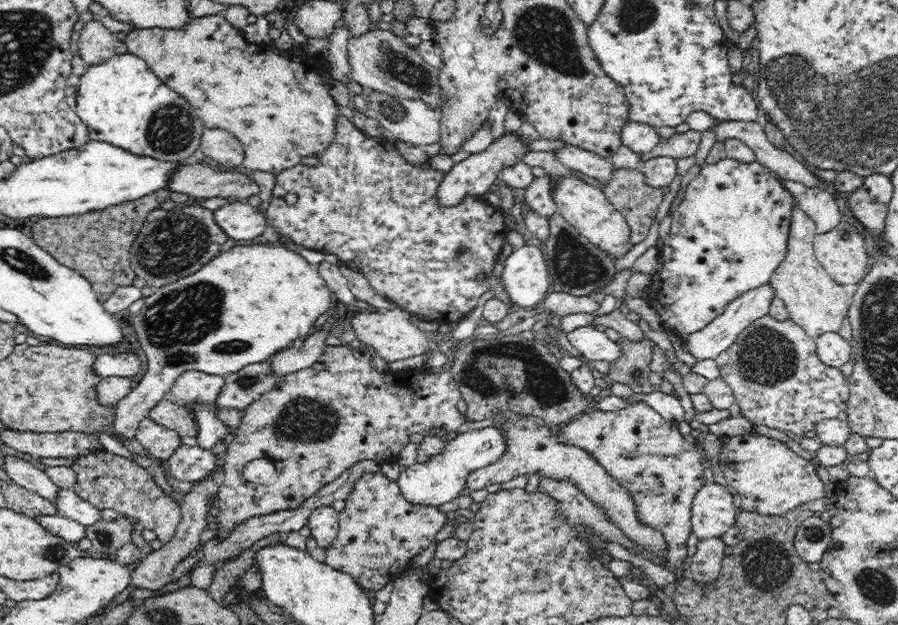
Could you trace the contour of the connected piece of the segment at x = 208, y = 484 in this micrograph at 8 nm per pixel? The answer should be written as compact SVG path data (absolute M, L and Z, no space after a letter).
M220 477L208 478L200 484L194 484L193 491L185 494L184 502L181 506L181 520L177 527L176 535L160 550L153 551L150 555L131 567L131 586L134 589L142 591L152 591L158 593L162 591L171 582L170 576L174 572L174 568L182 561L186 560L189 555L199 546L201 536L204 530L209 527L211 517L206 513L206 496L217 494L219 489Z

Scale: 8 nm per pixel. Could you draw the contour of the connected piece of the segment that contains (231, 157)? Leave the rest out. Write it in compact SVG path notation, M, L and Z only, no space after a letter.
M203 129L199 149L210 160L229 169L242 170L244 147L231 132L222 129Z

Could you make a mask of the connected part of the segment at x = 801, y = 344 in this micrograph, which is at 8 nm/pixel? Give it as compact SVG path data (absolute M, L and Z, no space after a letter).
M766 315L758 319L715 358L720 376L733 390L741 416L753 427L766 426L783 433L792 432L797 438L809 435L820 420L837 418L846 410L848 378L841 368L832 368L822 362L815 339L791 318L776 321Z

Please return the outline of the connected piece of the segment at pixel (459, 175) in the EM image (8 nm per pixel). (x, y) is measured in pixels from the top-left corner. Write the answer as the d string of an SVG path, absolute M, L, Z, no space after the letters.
M507 133L499 141L494 141L485 151L472 154L461 162L453 164L436 188L436 202L442 208L450 208L464 202L468 197L480 197L492 191L498 181L497 172L504 166L514 164L515 160L526 151L530 150L522 140Z

